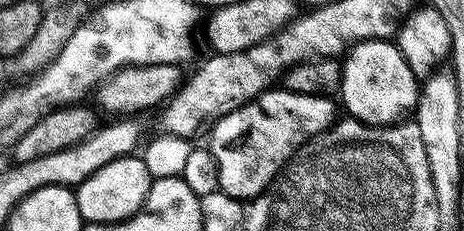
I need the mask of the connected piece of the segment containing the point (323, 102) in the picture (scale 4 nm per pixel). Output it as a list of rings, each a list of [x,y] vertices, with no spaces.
[[[270,89],[235,109],[235,113],[227,113],[227,117],[214,125],[207,142],[217,162],[218,188],[242,201],[262,195],[285,162],[307,139],[333,126],[333,103],[332,98],[324,95],[300,95],[284,89]]]

